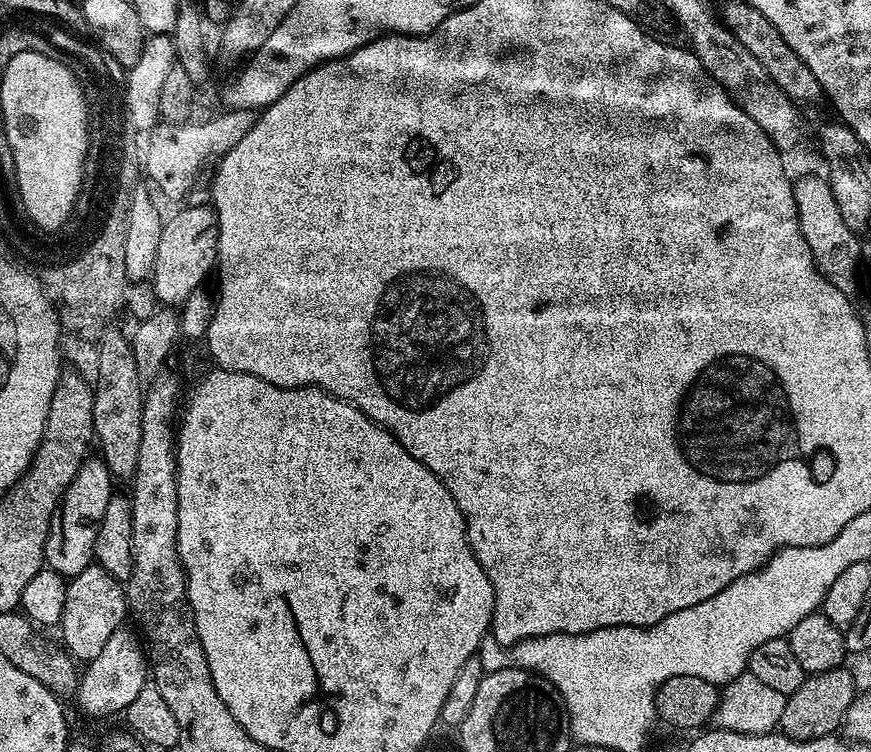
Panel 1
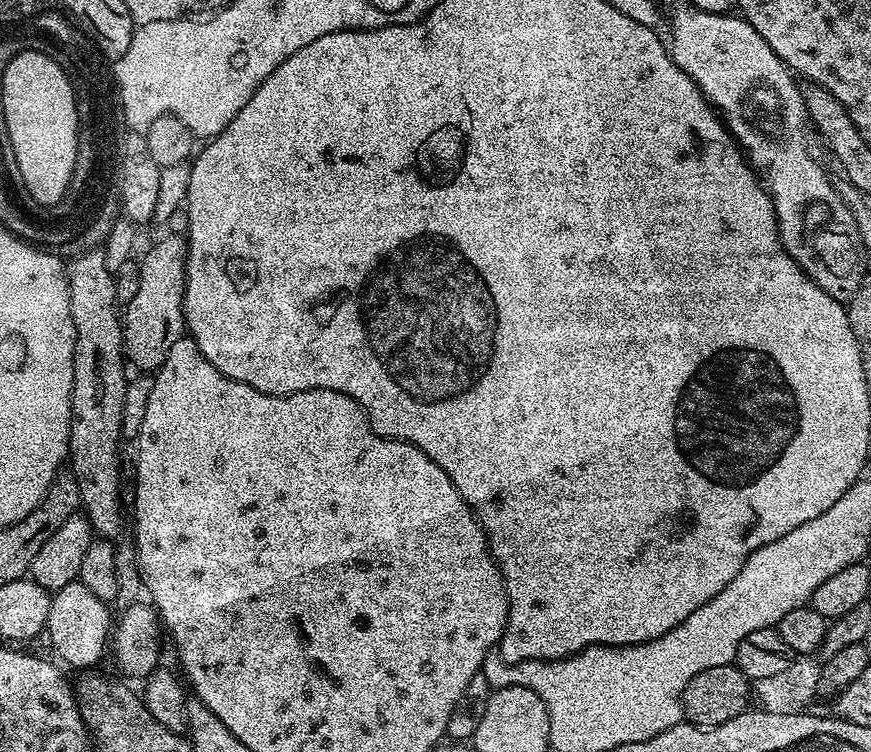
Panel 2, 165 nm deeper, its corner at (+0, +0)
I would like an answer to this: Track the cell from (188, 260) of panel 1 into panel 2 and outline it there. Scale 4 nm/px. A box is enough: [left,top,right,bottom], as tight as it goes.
[122,235,188,374]

